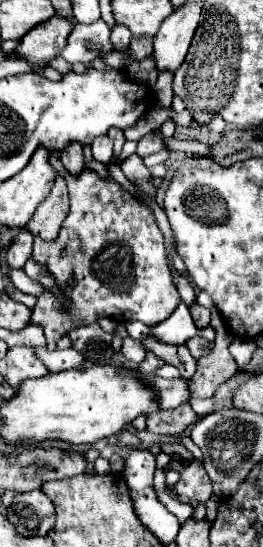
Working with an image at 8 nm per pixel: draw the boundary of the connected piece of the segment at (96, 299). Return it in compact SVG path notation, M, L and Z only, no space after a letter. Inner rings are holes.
M58 150L50 152L50 164L62 178L66 180L68 186L68 196L70 196L70 212L62 222L60 234L52 244L44 244L42 240L34 240L34 252L32 258L40 264L46 264L50 274L56 278L58 286L64 290L66 298L72 300L70 308L62 308L62 302L54 298L50 292L44 292L34 310L32 310L32 324L42 324L44 336L50 348L56 346L56 342L68 332L68 328L75 328L75 323L90 325L99 318L112 318L116 322L134 322L140 320L144 324L158 324L166 320L176 306L180 304L180 294L174 284L174 276L170 270L170 262L166 256L164 248L164 234L160 232L154 214L136 198L132 198L128 192L120 188L116 180L102 180L96 176L96 172L84 168L82 174L70 174L66 168L60 164ZM70 276L76 280L74 288L66 288L66 282Z

